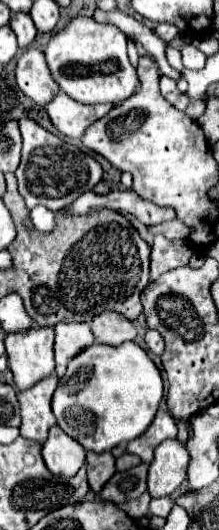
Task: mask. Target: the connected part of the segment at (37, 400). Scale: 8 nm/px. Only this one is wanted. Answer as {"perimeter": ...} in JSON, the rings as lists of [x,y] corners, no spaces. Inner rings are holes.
{"perimeter":[[[48,376],[38,384],[34,384],[32,388],[18,392],[20,414],[22,414],[20,434],[24,438],[36,442],[44,442],[48,438],[48,430],[56,424],[56,418],[50,408],[56,384],[58,376]]]}

